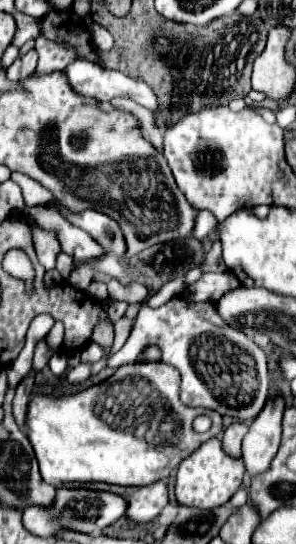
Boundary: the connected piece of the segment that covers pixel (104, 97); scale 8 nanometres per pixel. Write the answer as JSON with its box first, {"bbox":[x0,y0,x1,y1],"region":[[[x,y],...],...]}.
{"bbox":[64,61,156,111],"region":[[[74,61],[64,69],[70,87],[82,95],[92,97],[96,101],[112,101],[112,97],[130,97],[136,103],[148,107],[150,111],[156,109],[156,99],[146,83],[138,83],[120,71],[102,69],[90,61]]]}

